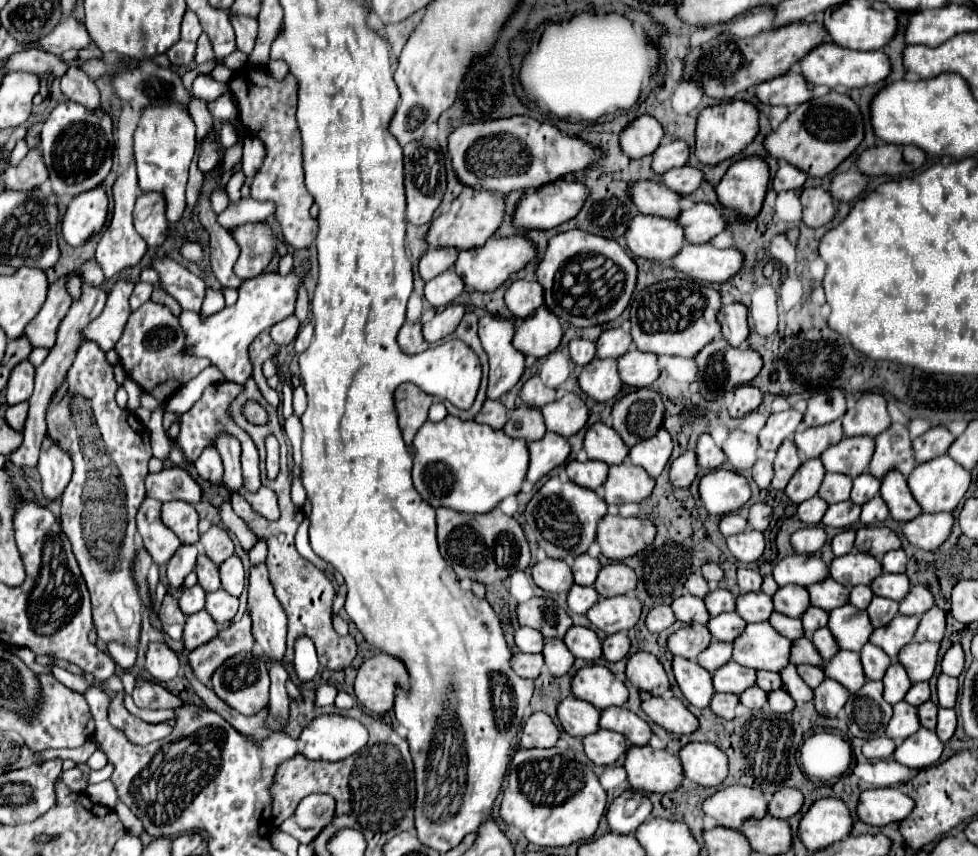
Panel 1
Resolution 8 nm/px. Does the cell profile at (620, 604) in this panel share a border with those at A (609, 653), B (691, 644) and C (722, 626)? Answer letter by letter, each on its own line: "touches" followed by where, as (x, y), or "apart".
A: touches (617, 632)
B: apart
C: apart

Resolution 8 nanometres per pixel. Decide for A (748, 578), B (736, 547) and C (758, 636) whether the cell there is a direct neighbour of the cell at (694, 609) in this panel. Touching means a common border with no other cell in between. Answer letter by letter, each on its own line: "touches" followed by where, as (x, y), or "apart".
A: apart
B: apart
C: apart

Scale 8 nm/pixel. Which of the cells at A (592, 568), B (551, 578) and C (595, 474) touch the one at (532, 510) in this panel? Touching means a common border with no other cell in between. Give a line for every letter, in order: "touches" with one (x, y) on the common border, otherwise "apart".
A: touches (578, 556)
B: touches (559, 559)
C: touches (579, 485)

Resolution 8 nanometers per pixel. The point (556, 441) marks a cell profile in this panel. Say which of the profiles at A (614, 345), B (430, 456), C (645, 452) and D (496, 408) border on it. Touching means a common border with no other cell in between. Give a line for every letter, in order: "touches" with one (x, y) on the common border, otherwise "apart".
A: apart
B: touches (529, 461)
C: apart
D: apart

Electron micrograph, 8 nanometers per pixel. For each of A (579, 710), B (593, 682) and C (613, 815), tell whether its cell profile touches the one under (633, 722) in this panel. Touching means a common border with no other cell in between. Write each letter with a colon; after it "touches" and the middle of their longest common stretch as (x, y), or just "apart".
A: touches (599, 720)
B: touches (612, 706)
C: apart

